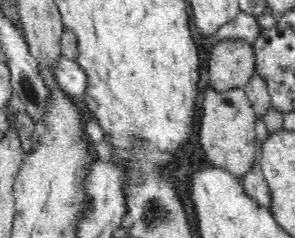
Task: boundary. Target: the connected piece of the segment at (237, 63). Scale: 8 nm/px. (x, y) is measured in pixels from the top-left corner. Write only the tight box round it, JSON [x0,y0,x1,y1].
[208,37,255,89]

